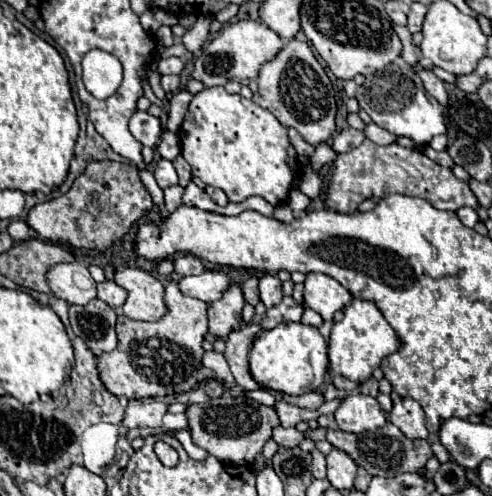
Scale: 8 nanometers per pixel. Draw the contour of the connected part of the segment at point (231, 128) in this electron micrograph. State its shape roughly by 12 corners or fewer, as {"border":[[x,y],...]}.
{"border":[[223,86],[179,128],[193,176],[229,202],[287,202],[287,128]]}

